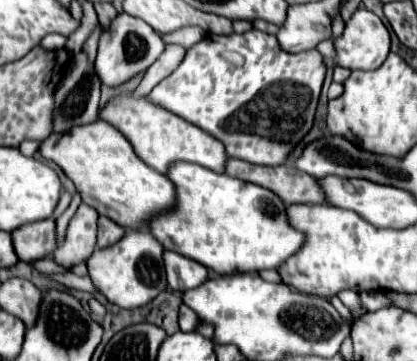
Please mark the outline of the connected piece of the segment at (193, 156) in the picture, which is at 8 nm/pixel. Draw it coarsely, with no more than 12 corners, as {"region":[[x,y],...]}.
{"region":[[115,97],[101,119],[159,173],[175,161],[225,173],[219,139],[145,97]]}

